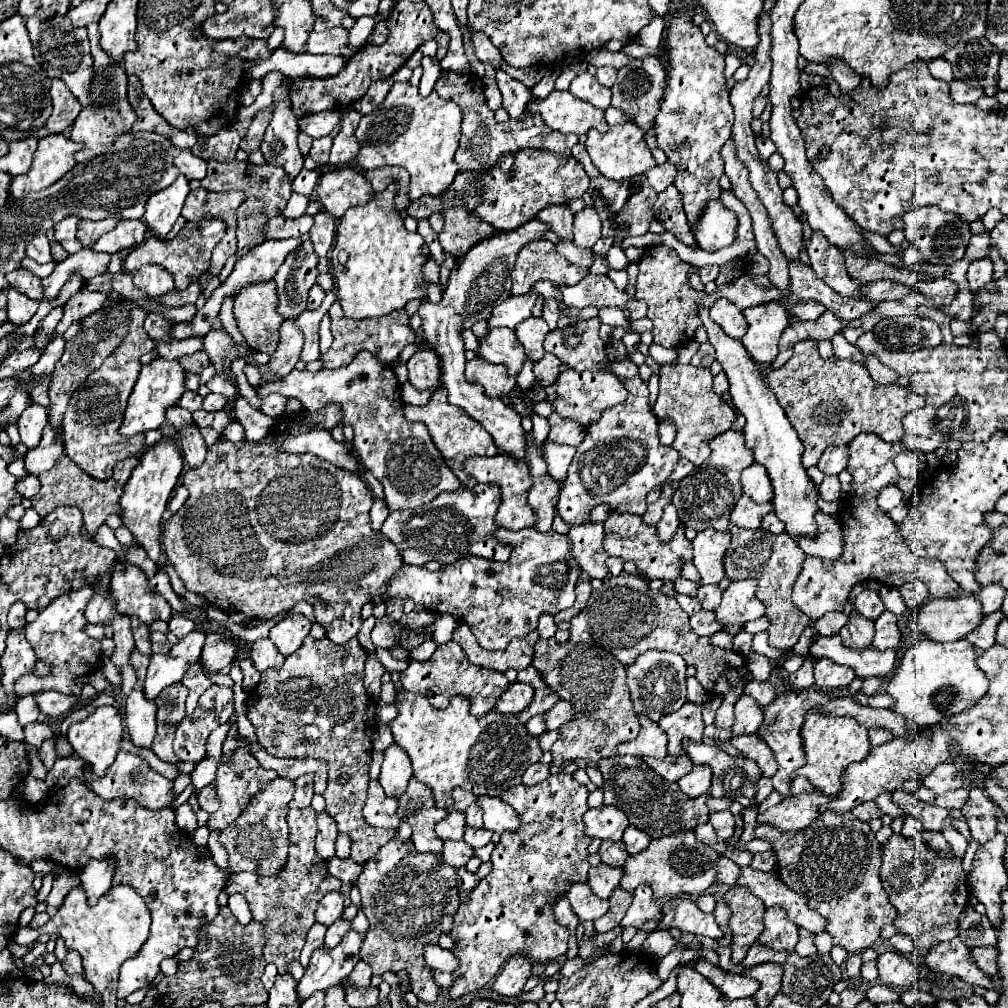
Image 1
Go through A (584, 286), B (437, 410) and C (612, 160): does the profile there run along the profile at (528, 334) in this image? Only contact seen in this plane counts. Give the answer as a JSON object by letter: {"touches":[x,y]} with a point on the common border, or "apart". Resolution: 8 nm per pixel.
{"A":"apart","B":"apart","C":"apart"}

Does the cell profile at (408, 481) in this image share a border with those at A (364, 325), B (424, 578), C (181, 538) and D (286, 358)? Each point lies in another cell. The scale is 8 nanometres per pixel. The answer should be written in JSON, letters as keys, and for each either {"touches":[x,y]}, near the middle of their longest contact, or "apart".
{"A":{"touches":[355,356]},"B":"apart","C":{"touches":[325,408]},"D":{"touches":[285,376]}}

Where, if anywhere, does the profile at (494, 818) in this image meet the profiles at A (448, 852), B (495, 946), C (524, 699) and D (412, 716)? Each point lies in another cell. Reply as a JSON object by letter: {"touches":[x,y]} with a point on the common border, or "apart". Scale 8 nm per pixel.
{"A":"apart","B":{"touches":[516,814]},"C":"apart","D":{"touches":[487,795]}}

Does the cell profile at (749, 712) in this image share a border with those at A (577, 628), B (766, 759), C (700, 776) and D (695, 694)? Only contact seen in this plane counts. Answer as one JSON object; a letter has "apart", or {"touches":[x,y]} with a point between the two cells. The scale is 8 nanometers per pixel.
{"A":{"touches":[733,710]},"B":{"touches":[744,734]},"C":"apart","D":"apart"}

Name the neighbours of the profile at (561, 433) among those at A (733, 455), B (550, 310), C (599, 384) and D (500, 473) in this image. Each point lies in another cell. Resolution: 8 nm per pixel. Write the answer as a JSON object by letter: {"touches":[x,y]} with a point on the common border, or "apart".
{"A":"apart","B":"apart","C":{"touches":[570,419]},"D":"apart"}

